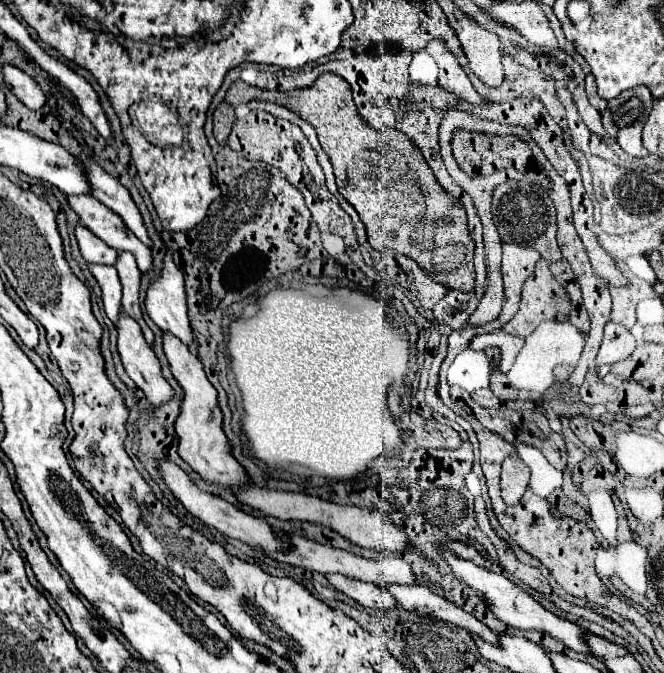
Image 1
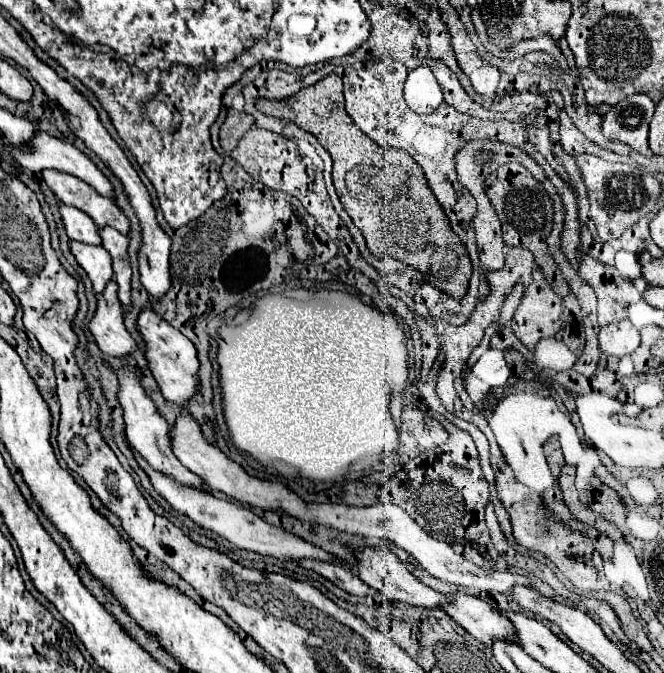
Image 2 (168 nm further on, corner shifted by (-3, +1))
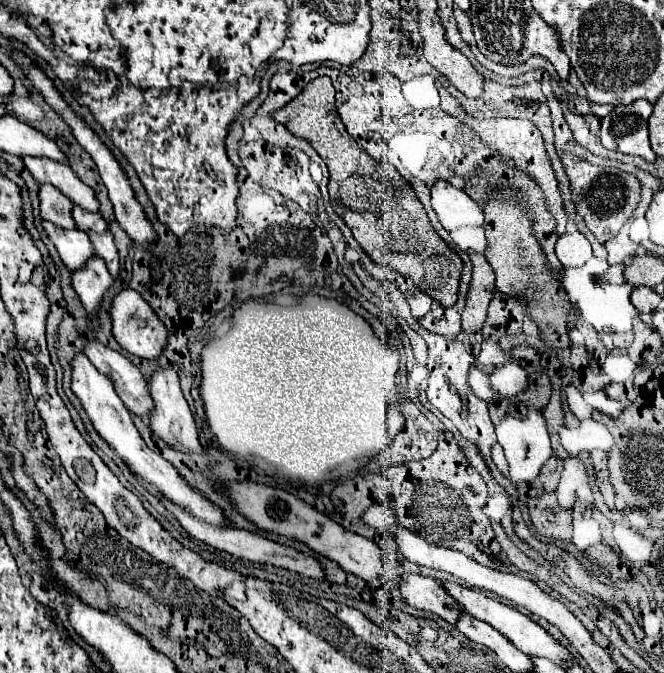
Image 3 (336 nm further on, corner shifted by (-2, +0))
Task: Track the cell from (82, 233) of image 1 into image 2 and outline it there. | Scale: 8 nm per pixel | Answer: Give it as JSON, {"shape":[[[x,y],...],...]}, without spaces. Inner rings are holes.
{"shape":[[[61,204],[61,216],[63,216],[63,222],[65,222],[67,236],[71,240],[91,244],[91,246],[101,246],[103,244],[101,238],[99,238],[99,228],[95,226],[95,222],[85,212],[81,212],[73,206]]]}

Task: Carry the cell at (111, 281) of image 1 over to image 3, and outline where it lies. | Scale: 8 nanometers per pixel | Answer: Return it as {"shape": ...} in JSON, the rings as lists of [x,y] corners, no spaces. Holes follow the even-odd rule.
{"shape":[[[42,221],[42,229],[48,233],[48,239],[56,245],[58,255],[68,269],[80,267],[90,255],[94,255],[94,247],[90,247],[90,239],[86,239],[84,231],[62,229],[50,221]]]}

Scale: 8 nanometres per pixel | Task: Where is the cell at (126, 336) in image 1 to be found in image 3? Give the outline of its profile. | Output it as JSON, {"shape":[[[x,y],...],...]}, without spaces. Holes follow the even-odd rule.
{"shape":[[[90,257],[82,269],[72,271],[72,287],[90,313],[92,321],[96,321],[100,299],[110,285],[112,275],[106,271],[106,263],[102,263],[98,257]]]}

